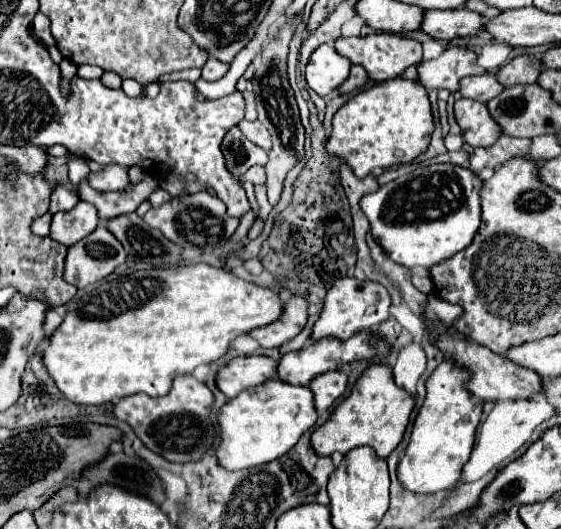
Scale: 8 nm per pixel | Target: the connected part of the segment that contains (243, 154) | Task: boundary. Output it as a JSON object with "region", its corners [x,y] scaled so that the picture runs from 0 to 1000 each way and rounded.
{"region":[[[412,240],[394,270],[401,312],[415,335],[430,335],[451,312],[472,312],[476,289],[444,267],[426,240]]]}

